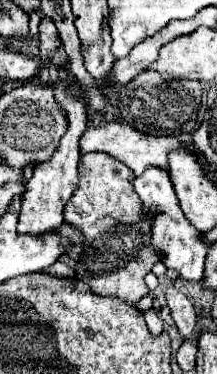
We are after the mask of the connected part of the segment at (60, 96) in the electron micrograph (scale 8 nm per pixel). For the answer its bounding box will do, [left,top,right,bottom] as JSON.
[17,68,87,234]

